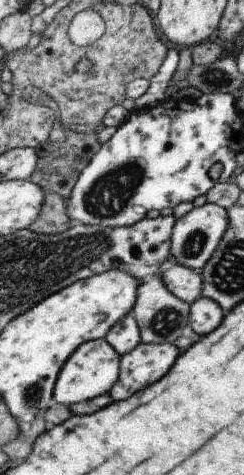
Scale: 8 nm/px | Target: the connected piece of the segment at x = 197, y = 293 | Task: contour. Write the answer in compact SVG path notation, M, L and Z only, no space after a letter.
M166 260L163 265L162 280L166 288L176 294L180 300L193 304L202 297L204 290L204 276L202 271L192 270L188 266L179 263L172 263Z

